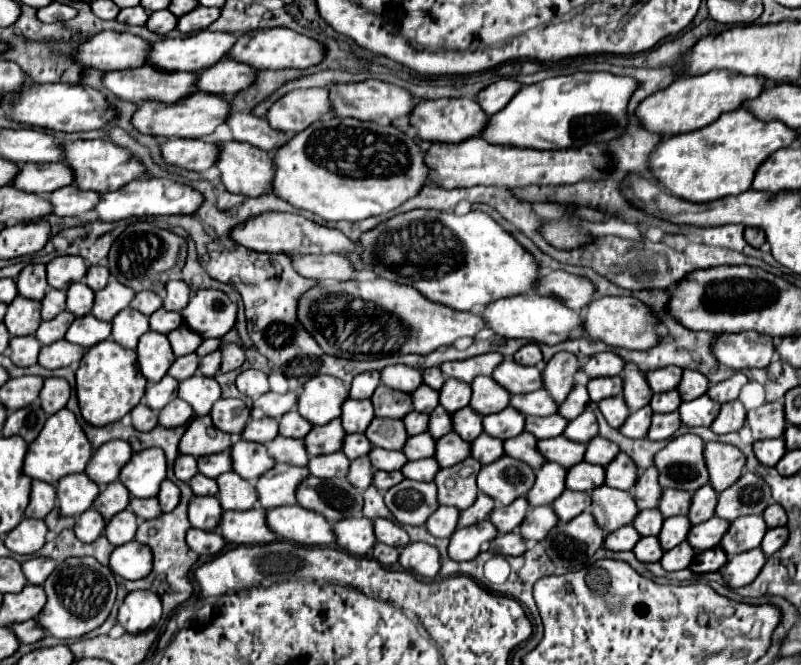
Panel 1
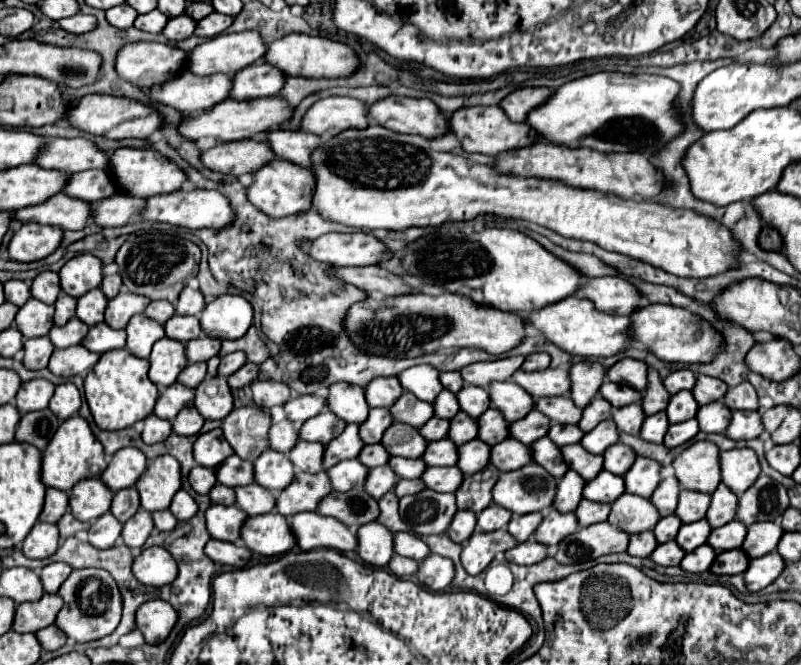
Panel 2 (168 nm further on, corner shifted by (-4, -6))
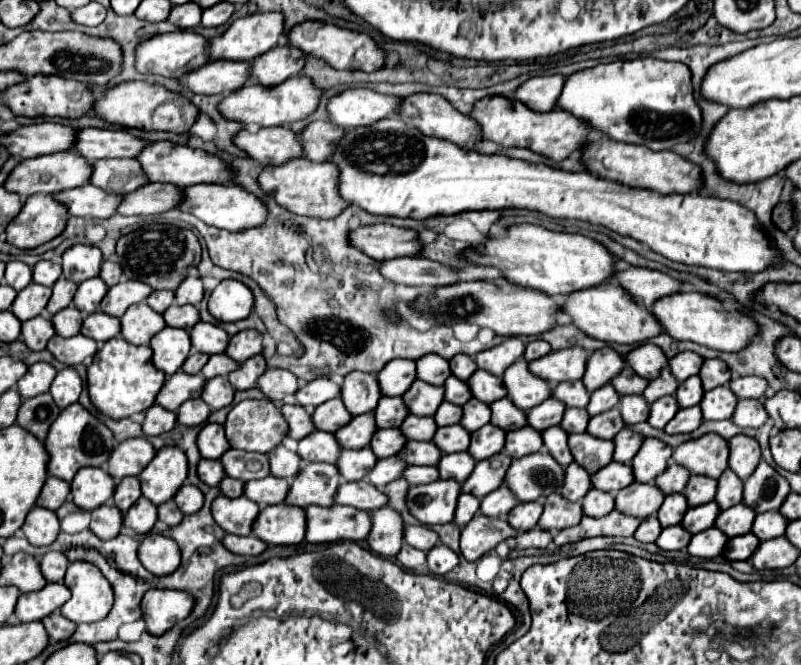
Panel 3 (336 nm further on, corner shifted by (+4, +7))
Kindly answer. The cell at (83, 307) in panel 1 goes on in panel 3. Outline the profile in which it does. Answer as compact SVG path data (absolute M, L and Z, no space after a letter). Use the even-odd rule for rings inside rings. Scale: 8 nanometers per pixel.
M90 278L78 286L74 296L74 306L84 314L94 314L102 298L106 296L106 290L108 286L100 278Z

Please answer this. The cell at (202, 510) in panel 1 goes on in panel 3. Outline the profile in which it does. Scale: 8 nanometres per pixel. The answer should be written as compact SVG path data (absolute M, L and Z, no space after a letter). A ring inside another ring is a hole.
M218 496L212 504L212 516L218 522L218 526L236 536L250 536L250 526L254 524L254 518L258 516L258 504L250 502L246 496L240 498L226 498Z

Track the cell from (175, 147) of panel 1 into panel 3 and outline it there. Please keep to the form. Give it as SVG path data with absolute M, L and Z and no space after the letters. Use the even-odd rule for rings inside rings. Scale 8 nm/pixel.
M284 126L260 128L256 134L242 130L236 134L234 142L250 158L260 160L262 166L276 166L288 162L290 158L304 156L302 142L298 142L296 132Z

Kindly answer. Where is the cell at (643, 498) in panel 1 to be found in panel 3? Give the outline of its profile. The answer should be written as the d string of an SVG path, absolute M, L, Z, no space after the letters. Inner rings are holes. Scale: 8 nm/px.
M670 464L666 472L656 478L656 484L664 494L672 494L672 492L682 492L686 488L688 478L690 478L690 472L684 466Z

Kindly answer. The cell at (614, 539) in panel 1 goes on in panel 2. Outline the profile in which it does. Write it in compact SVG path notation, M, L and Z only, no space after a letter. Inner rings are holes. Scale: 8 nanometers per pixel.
M652 531L638 533L638 535L632 535L630 537L630 547L626 549L626 553L628 555L634 555L634 557L648 557L656 549L656 545L658 543L656 543Z

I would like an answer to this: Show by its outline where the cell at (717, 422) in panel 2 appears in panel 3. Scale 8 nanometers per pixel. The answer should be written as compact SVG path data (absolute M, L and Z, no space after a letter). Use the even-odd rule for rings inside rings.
M718 386L704 394L700 408L704 420L730 420L738 404L738 396L728 386Z

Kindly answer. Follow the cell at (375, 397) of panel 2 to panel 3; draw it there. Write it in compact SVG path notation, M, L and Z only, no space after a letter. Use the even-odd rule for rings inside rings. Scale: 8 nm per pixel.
M394 360L388 362L378 372L380 390L384 396L402 396L412 386L414 380L416 380L414 360Z

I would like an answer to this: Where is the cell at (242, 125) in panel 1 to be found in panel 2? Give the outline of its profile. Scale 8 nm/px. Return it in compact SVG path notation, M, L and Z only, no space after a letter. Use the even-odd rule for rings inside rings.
M272 129L266 133L266 143L276 153L276 157L310 167L310 153L320 145L320 139L310 133Z

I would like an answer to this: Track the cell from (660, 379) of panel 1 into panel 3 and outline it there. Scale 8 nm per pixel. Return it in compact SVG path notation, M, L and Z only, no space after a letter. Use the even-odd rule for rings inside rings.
M682 352L682 354L676 354L674 358L670 358L670 370L674 372L678 382L684 382L686 378L698 374L698 370L702 368L702 362L704 362L702 356L694 354L694 352Z

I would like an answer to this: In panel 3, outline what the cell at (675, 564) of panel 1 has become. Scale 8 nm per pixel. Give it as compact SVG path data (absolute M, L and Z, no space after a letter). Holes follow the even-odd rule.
M708 528L692 536L688 544L688 552L698 558L716 558L726 548L726 542L728 542L726 534L722 534L718 528Z

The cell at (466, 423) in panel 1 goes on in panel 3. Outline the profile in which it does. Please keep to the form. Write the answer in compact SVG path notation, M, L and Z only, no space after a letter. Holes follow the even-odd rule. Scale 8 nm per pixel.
M502 398L490 404L492 408L492 424L500 426L504 430L518 430L522 426L526 426L526 412L518 410L510 398Z

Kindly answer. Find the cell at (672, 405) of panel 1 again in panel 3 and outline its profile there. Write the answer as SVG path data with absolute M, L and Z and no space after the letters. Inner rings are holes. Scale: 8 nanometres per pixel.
M698 376L684 380L684 382L678 386L678 392L676 392L680 408L688 408L688 406L700 404L700 402L702 402L702 394L704 394L704 390L702 390L702 382L700 382Z

